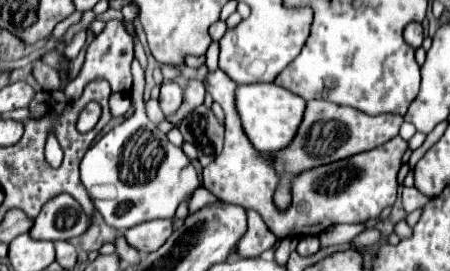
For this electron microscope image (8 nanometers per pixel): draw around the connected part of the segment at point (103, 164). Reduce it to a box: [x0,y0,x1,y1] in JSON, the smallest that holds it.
[81,59,201,231]

